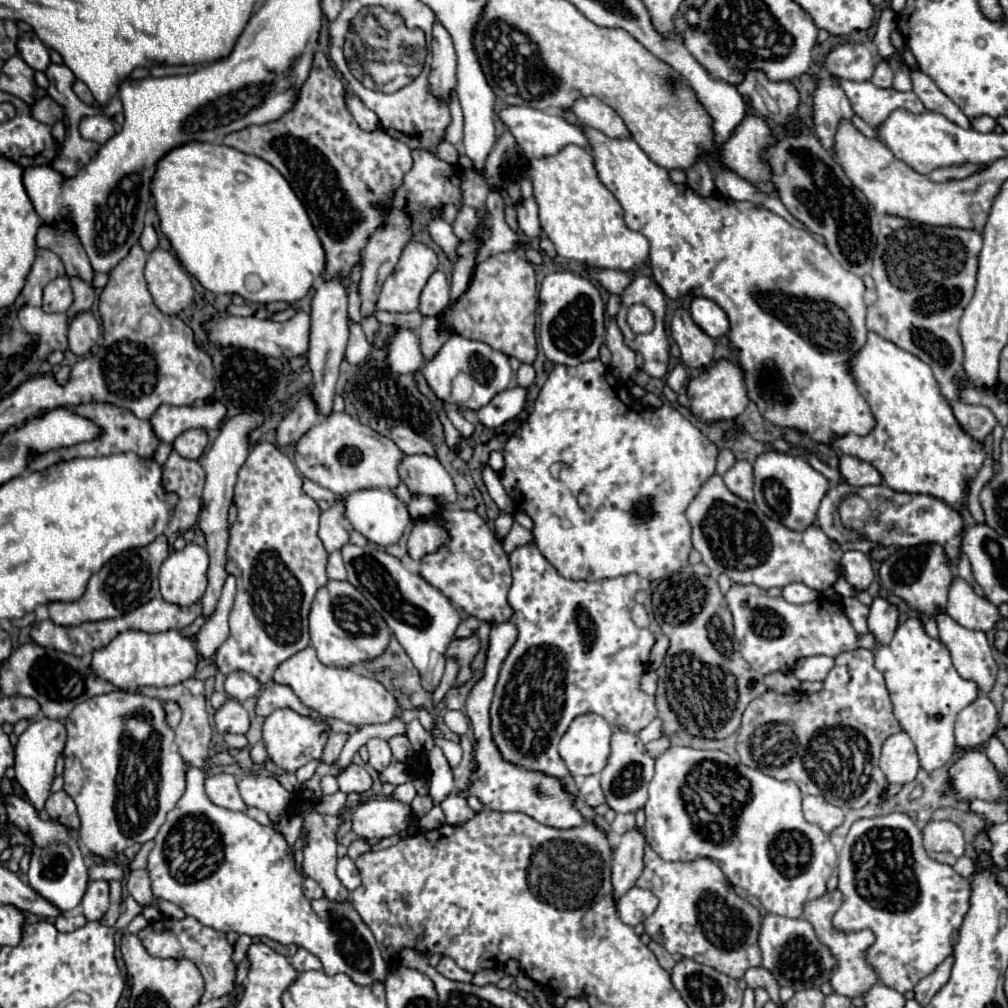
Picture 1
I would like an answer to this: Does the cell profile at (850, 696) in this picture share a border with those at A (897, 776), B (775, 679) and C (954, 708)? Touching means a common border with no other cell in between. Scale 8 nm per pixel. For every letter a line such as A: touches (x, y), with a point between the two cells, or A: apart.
A: touches (879, 757)
B: touches (782, 693)
C: touches (887, 690)

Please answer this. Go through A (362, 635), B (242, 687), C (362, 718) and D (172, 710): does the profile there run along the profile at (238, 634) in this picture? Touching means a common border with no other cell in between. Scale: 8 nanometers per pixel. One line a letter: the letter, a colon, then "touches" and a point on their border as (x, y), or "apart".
A: touches (310, 608)
B: touches (248, 673)
C: touches (287, 659)
D: apart

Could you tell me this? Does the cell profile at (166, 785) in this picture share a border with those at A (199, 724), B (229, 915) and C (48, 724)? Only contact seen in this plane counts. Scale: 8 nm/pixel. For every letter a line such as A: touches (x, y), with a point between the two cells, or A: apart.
A: touches (178, 748)
B: touches (174, 804)
C: touches (65, 739)

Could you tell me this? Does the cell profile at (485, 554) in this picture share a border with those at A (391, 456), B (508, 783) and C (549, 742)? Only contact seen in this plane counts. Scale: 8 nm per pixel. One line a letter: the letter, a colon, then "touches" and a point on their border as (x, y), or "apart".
A: apart
B: touches (499, 621)
C: touches (509, 587)

